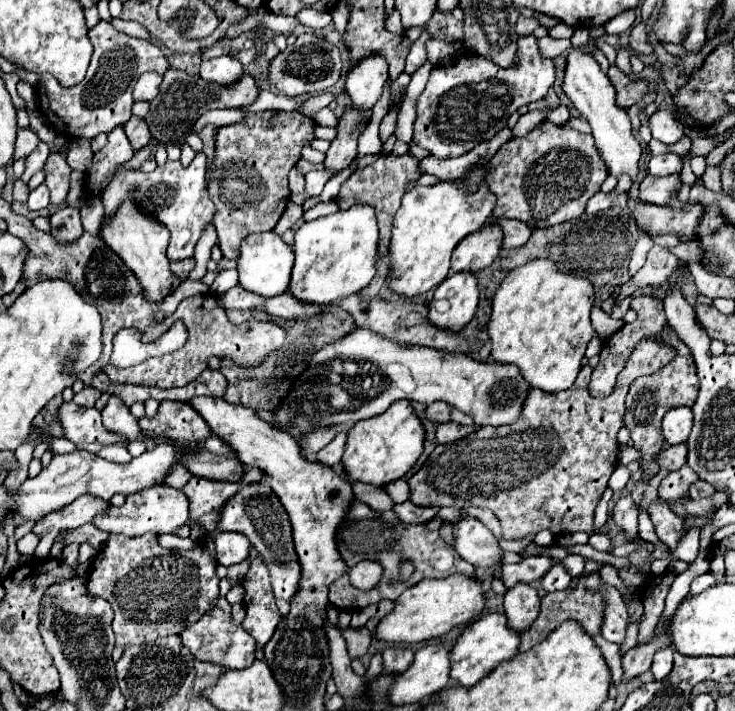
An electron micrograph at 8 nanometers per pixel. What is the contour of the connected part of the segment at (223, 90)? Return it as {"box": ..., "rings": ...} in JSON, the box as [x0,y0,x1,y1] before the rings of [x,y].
{"box":[143,70,259,142],"rings":[[[167,70],[167,74],[163,76],[163,82],[159,86],[159,94],[155,100],[151,100],[151,110],[147,112],[147,116],[143,120],[149,126],[153,142],[175,142],[193,128],[193,124],[199,120],[199,116],[203,112],[213,110],[213,108],[247,106],[247,104],[253,104],[257,96],[259,96],[257,82],[247,72],[243,72],[243,76],[237,82],[233,82],[231,86],[221,86],[221,84],[205,82],[197,76],[189,76],[181,70]]]}

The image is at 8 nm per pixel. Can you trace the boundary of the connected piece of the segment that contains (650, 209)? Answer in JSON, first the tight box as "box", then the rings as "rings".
{"box":[629,200,701,236],"rings":[[[629,200],[629,206],[633,208],[635,220],[641,230],[645,230],[649,236],[657,234],[681,234],[681,236],[695,236],[695,226],[701,218],[701,206],[695,204],[689,212],[673,210],[667,206],[647,206],[639,200]]]}

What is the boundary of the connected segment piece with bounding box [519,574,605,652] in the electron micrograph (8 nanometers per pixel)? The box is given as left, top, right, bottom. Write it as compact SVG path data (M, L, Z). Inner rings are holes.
M591 574L591 576L585 576L577 582L577 588L571 590L561 590L561 592L555 592L555 594L547 594L543 596L541 600L541 614L539 618L533 622L533 626L521 634L521 644L519 644L519 652L527 652L529 648L533 648L535 644L543 642L555 628L559 628L565 620L575 620L583 626L583 630L591 636L599 634L599 628L601 628L601 620L603 620L603 610L605 610L605 602L603 602L603 596L597 592L597 588L603 586L603 580L599 574Z

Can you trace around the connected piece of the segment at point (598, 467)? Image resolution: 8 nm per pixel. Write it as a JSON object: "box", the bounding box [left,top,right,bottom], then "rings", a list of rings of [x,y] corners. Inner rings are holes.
{"box":[409,340,671,540],"rings":[[[643,340],[631,354],[627,366],[619,374],[619,382],[611,396],[607,398],[591,398],[589,396],[589,378],[591,366],[583,366],[577,382],[563,392],[549,394],[539,388],[531,388],[519,418],[507,426],[485,426],[475,430],[463,440],[455,440],[451,444],[437,446],[421,470],[409,480],[411,486],[411,502],[417,506],[453,506],[465,510],[469,506],[491,510],[503,528],[503,538],[515,540],[525,534],[537,534],[543,528],[555,530],[562,536],[573,532],[593,532],[593,514],[595,508],[607,488],[609,476],[617,468],[619,442],[617,432],[623,426],[625,416],[625,396],[629,384],[639,378],[653,374],[663,368],[671,360],[671,350],[657,340]]]}

